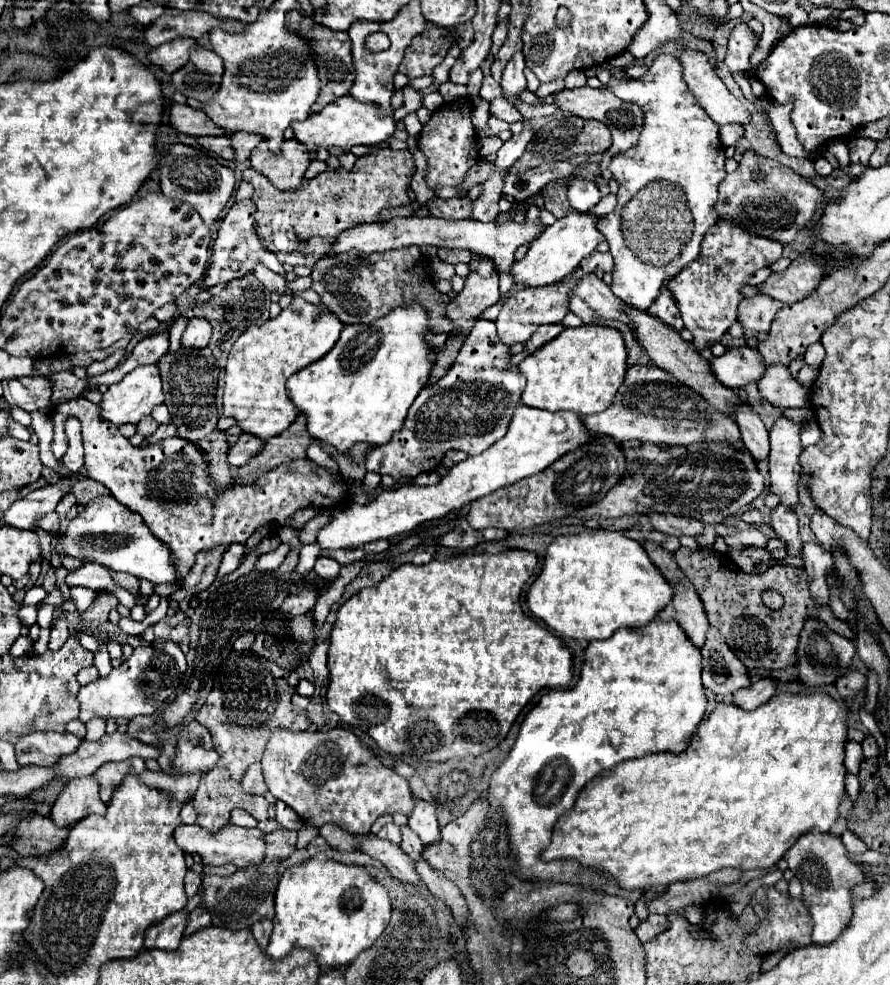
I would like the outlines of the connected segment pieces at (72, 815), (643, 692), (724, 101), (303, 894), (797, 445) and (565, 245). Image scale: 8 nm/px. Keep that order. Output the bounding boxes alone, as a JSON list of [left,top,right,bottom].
[[51,778,105,826],[489,618,707,890],[679,50,751,124],[267,852,391,968],[769,416,801,510],[509,214,605,288]]

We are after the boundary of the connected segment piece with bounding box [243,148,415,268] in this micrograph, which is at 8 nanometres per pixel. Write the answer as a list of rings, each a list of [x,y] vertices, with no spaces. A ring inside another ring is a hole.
[[[391,148],[371,152],[365,158],[357,158],[353,172],[339,168],[337,172],[325,170],[311,180],[303,180],[297,192],[281,192],[265,180],[257,170],[247,168],[243,180],[255,188],[251,200],[255,202],[255,234],[261,244],[277,256],[281,264],[313,268],[323,254],[329,252],[329,244],[337,232],[355,228],[359,224],[375,222],[383,208],[395,208],[409,204],[409,176],[415,164],[409,150],[395,152]]]

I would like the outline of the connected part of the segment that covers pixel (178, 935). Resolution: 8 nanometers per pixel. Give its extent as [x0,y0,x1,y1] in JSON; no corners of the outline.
[145,910,187,950]

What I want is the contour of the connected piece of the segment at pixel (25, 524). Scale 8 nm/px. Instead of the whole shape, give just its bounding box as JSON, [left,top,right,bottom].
[3,474,85,530]

